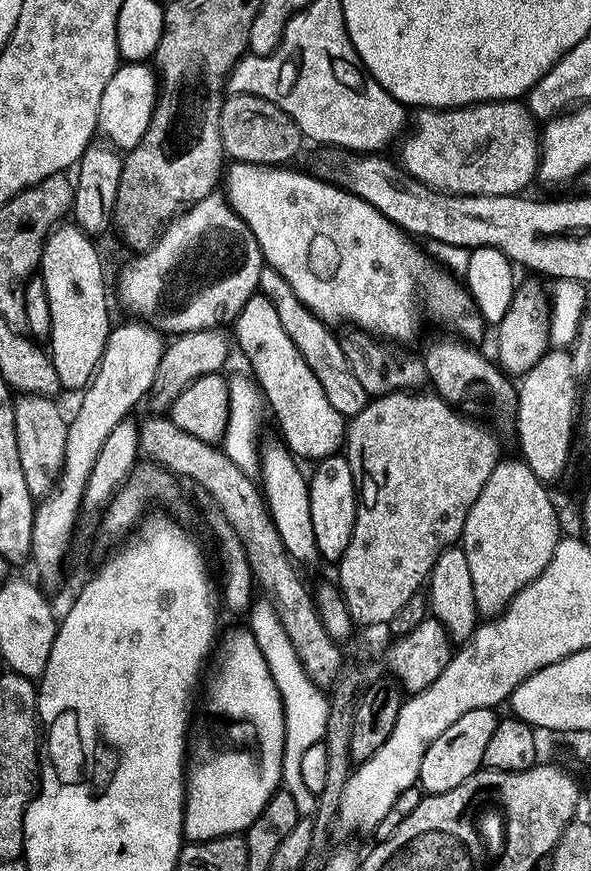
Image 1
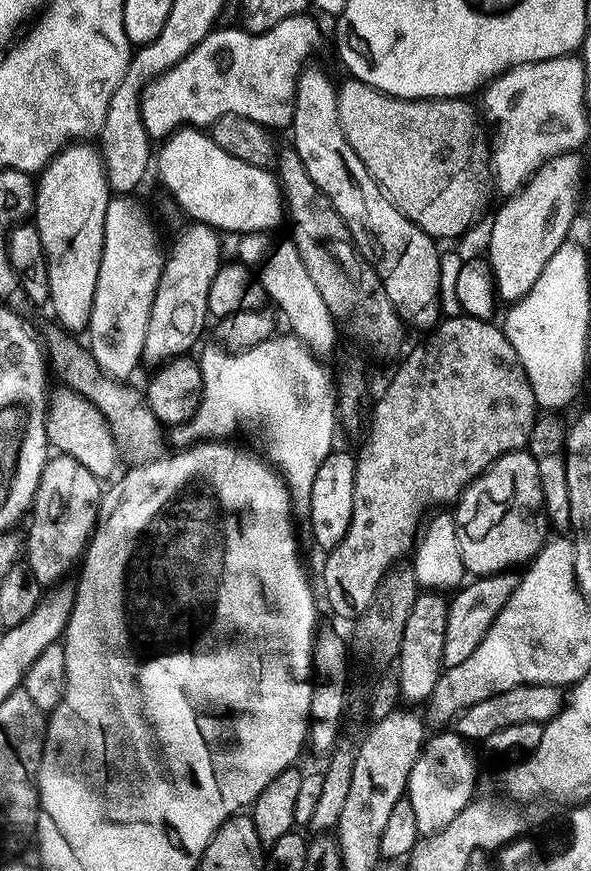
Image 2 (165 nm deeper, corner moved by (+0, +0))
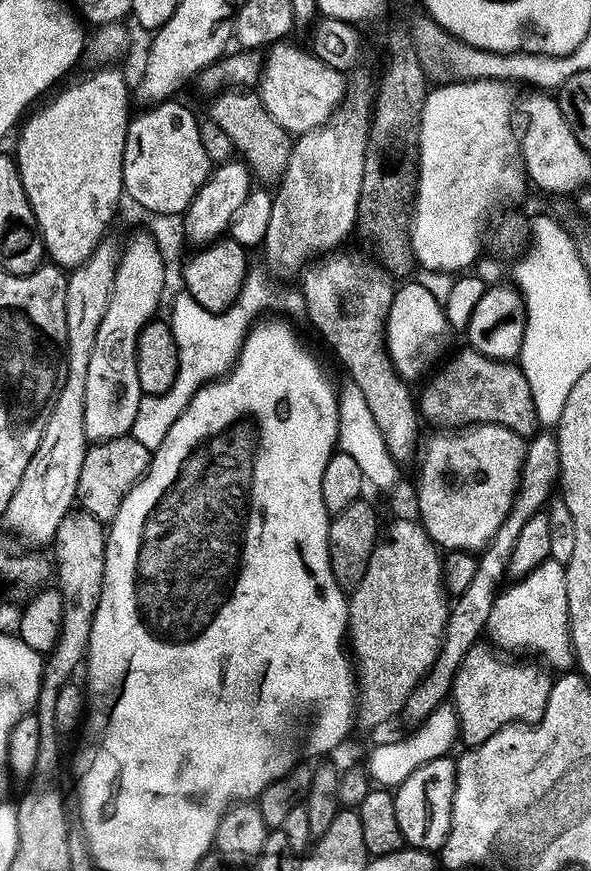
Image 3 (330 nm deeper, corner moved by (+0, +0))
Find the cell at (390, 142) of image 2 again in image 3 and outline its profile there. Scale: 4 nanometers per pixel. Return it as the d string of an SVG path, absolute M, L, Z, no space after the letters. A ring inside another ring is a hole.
M277 42L267 49L260 69L258 95L260 101L266 106L270 118L274 118L274 122L278 122L278 126L282 126L290 134L303 134L325 124L333 112L344 103L346 99L345 73L341 69L331 68L329 64L322 62L317 56L313 56L311 51L304 49L303 52L298 45L288 43Z

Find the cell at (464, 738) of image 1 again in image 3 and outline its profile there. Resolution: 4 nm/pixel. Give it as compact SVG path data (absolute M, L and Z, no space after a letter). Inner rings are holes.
M446 755L418 766L418 770L414 770L414 774L410 774L410 778L406 778L406 782L402 782L395 789L398 826L402 826L407 847L433 854L439 853L444 847L450 834L450 814L454 806L455 785L456 760L451 755Z

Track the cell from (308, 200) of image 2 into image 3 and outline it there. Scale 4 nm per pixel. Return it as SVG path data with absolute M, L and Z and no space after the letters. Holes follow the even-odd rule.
M224 90L213 95L211 100L212 105L206 112L207 119L222 126L222 131L230 137L239 159L248 165L253 177L264 186L275 185L280 181L290 162L294 140L285 128L278 126L278 122L270 118L259 95L252 90Z

